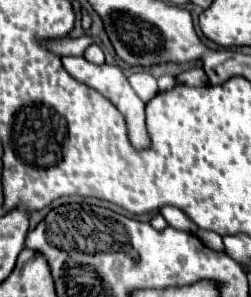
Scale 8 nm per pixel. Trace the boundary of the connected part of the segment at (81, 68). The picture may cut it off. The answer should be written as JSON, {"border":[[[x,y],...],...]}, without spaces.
{"border":[[[63,57],[63,65],[67,69],[69,75],[73,75],[77,81],[97,89],[103,97],[107,97],[125,117],[127,121],[127,127],[129,127],[129,137],[131,137],[131,143],[137,145],[137,147],[145,147],[149,143],[149,137],[147,137],[147,129],[145,129],[145,103],[137,97],[137,93],[131,89],[127,77],[121,73],[119,67],[115,65],[95,65],[95,63],[89,63],[85,57]]]}

